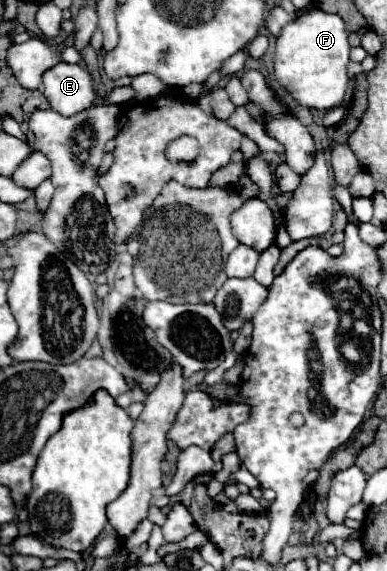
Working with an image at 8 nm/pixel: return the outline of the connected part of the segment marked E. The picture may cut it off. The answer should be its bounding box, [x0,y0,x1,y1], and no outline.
[42,62,96,116]

